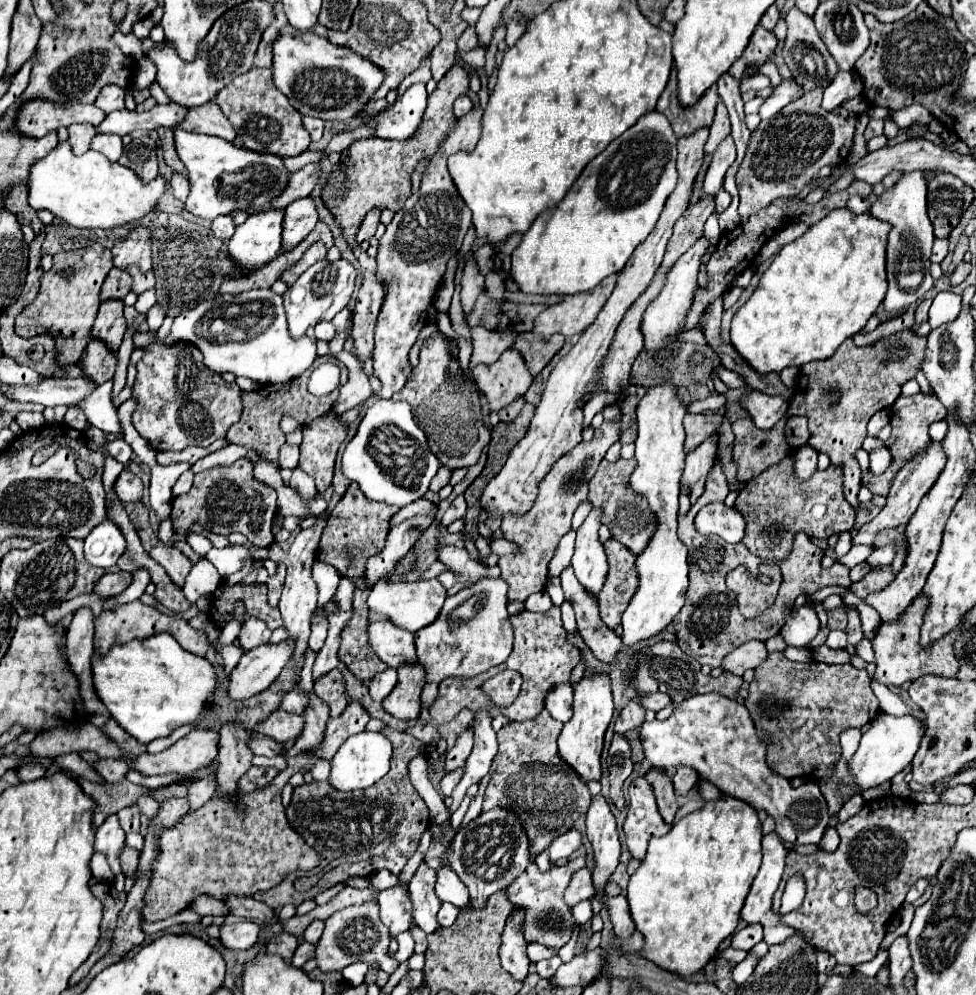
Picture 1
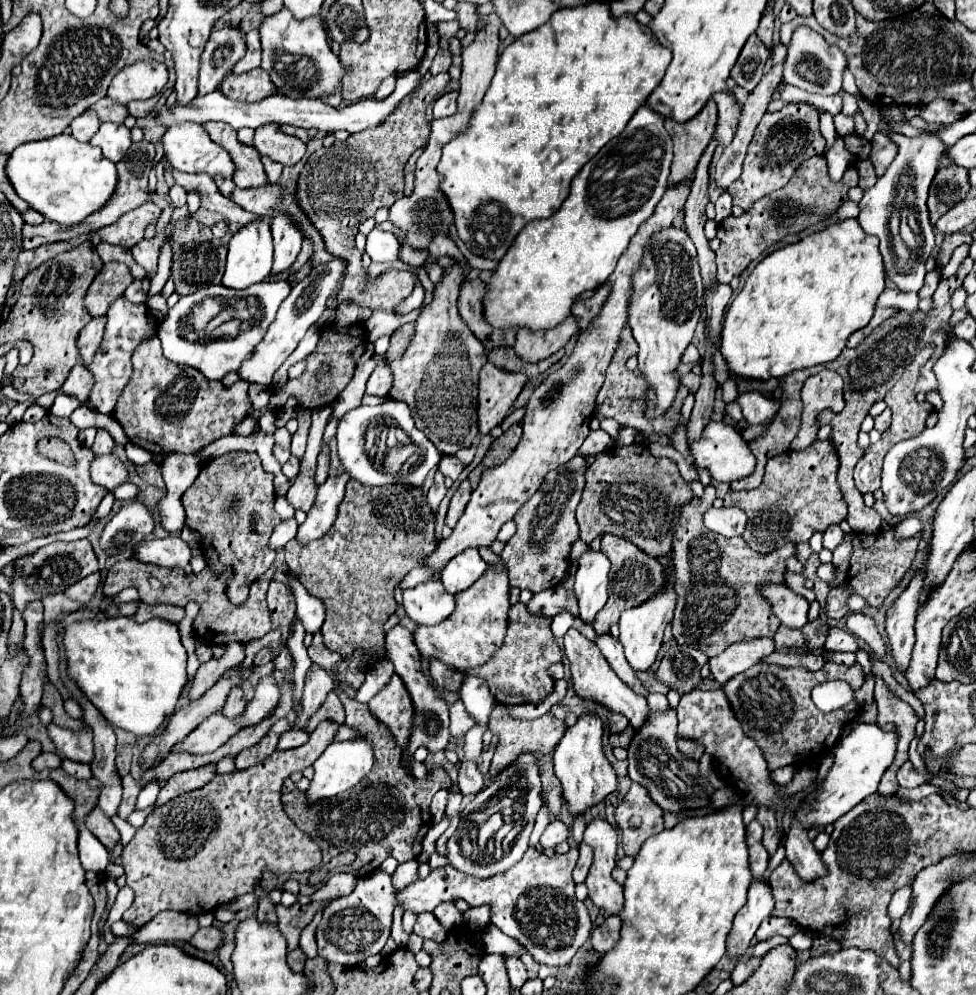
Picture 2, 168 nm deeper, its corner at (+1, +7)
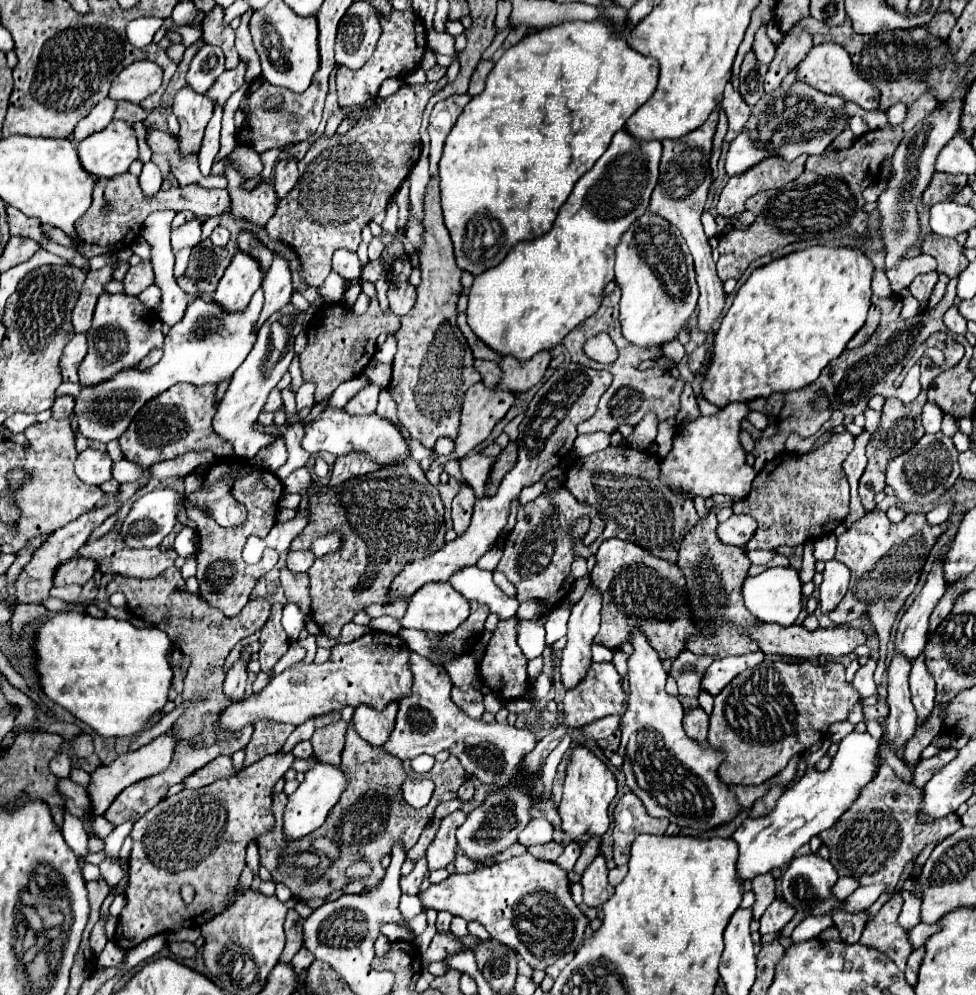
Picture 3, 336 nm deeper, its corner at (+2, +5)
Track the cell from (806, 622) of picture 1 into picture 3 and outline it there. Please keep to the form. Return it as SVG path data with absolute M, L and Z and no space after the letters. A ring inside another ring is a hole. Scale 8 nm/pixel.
M768 568L758 576L748 576L742 584L742 596L746 608L756 616L760 622L776 622L780 626L792 626L802 610L802 590L800 590L798 572L788 568Z

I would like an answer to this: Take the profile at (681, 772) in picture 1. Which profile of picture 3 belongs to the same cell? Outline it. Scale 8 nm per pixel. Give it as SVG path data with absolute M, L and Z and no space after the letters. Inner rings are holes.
M694 708L684 716L684 732L688 738L692 738L698 744L706 742L708 734L708 714L702 708Z

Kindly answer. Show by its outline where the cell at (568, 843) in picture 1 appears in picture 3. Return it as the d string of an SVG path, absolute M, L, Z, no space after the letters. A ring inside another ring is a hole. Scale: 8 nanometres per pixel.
M534 818L524 828L524 832L520 832L520 844L524 844L524 846L546 844L546 842L552 842L552 834L554 834L554 826L548 820Z

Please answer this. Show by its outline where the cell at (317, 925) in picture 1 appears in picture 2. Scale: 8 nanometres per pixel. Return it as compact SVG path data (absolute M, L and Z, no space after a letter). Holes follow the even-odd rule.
M317 914L315 918L313 918L313 922L303 930L303 934L301 934L301 942L299 942L299 948L303 950L303 954L307 956L307 958L315 958L317 956L317 944L315 944L315 928L317 928L317 924L319 924L319 920L321 920L321 914Z

